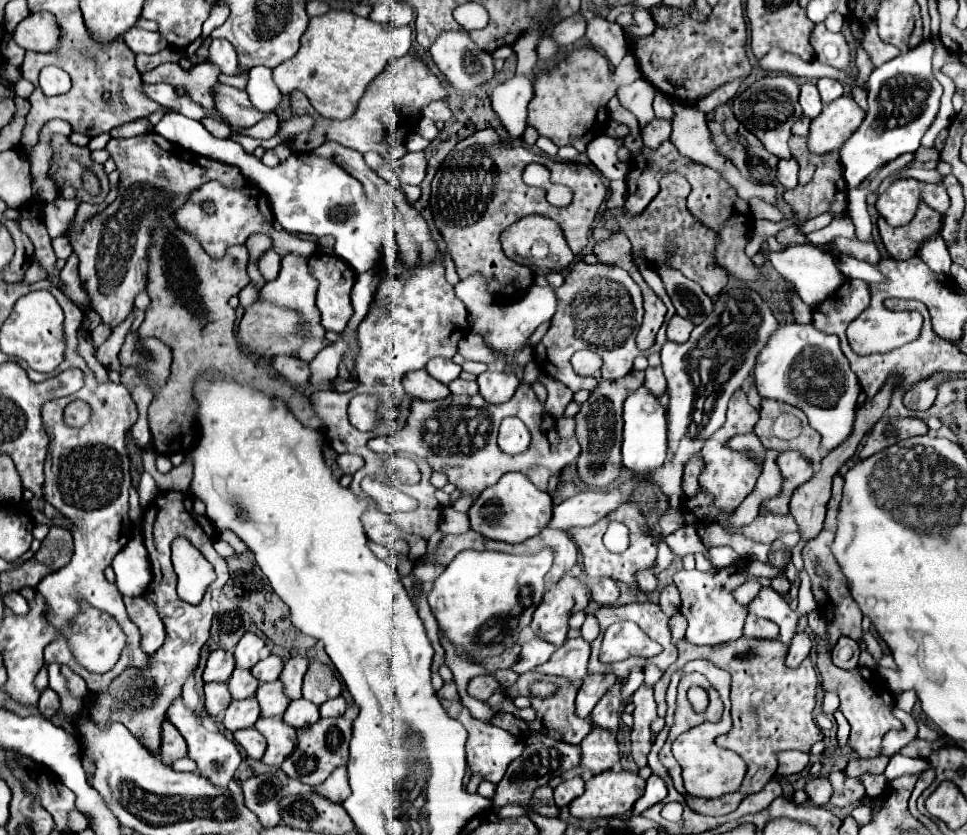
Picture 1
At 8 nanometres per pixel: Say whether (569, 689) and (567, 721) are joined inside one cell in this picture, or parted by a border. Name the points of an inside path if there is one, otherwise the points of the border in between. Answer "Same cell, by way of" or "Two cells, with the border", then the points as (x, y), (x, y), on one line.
Same cell, by way of (567, 707)

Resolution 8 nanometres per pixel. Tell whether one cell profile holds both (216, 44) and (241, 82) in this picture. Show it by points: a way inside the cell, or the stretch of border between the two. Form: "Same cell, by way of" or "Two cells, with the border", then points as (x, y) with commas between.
Two cells, with the border (220, 73), (224, 73), (228, 76), (240, 76), (244, 72)

